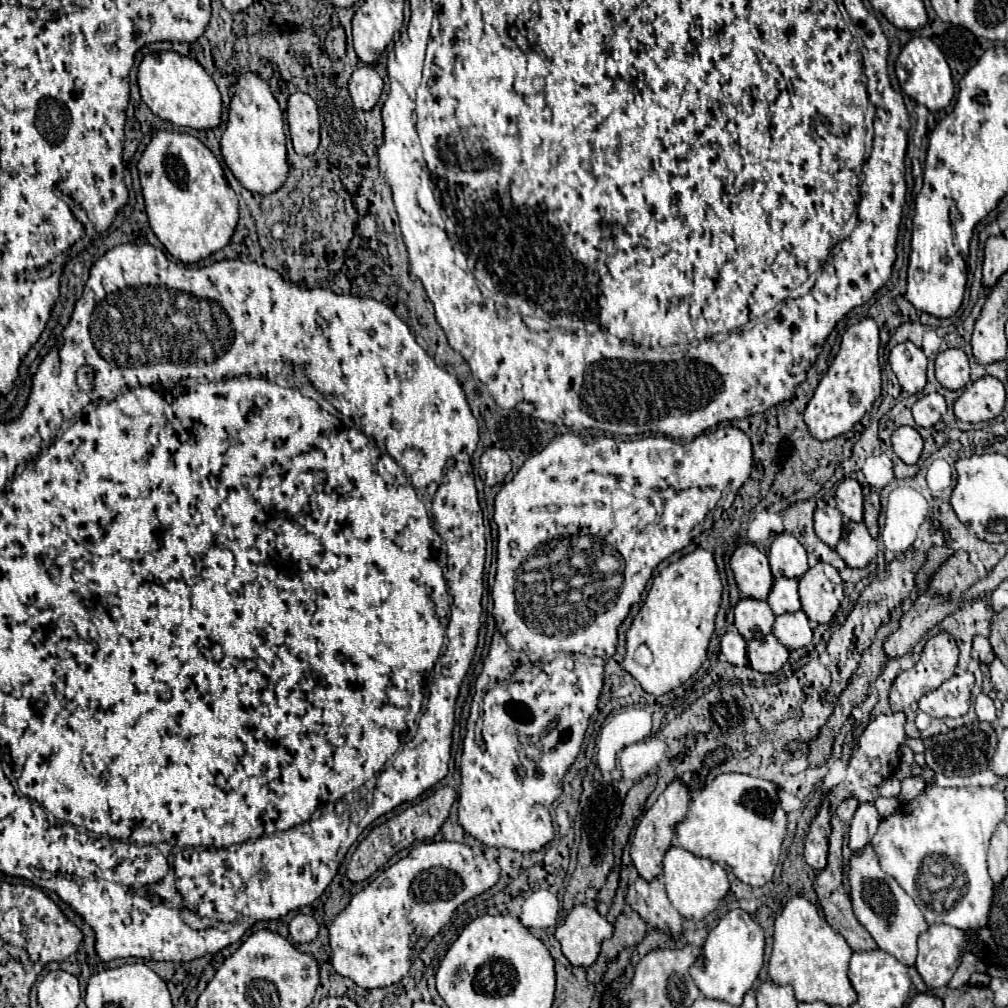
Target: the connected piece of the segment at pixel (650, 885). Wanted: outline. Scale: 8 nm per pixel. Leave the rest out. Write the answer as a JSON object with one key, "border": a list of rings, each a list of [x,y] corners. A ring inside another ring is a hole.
{"border":[[[639,876],[633,884],[629,884],[625,900],[647,924],[653,924],[655,928],[663,928],[673,938],[681,934],[683,918],[669,902],[661,878],[645,880]]]}

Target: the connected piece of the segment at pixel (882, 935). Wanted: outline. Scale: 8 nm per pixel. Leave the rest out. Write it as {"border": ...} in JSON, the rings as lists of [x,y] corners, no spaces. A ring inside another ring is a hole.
{"border":[[[869,842],[861,850],[851,852],[847,880],[851,886],[851,902],[857,920],[867,928],[877,946],[895,956],[901,964],[913,966],[917,952],[917,936],[927,930],[927,922],[915,900],[899,886],[899,882],[883,872],[875,846]]]}

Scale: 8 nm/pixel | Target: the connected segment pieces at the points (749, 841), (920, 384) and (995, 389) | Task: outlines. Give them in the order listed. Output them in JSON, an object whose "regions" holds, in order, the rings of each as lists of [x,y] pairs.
{"regions":[[[[719,774],[711,784],[707,784],[689,804],[689,812],[683,822],[677,822],[675,834],[677,844],[685,850],[689,850],[695,856],[711,858],[723,868],[731,868],[735,876],[749,884],[749,886],[763,886],[773,878],[773,872],[779,862],[781,854],[781,842],[785,838],[785,824],[787,816],[783,808],[777,804],[777,784],[747,776],[747,774]]],[[[901,342],[891,348],[889,364],[901,384],[901,388],[909,394],[917,394],[925,388],[925,370],[927,356],[913,342]]],[[[981,376],[955,400],[955,416],[963,422],[987,422],[1001,414],[1005,386],[995,376]]]]}

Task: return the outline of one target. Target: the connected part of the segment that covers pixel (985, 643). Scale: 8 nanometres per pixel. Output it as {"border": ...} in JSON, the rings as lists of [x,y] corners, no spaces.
{"border":[[[975,636],[975,638],[973,638],[973,650],[977,652],[979,660],[985,662],[985,664],[989,664],[989,662],[995,658],[993,648],[991,648],[991,644],[989,644],[989,640],[987,640],[985,636]]]}

